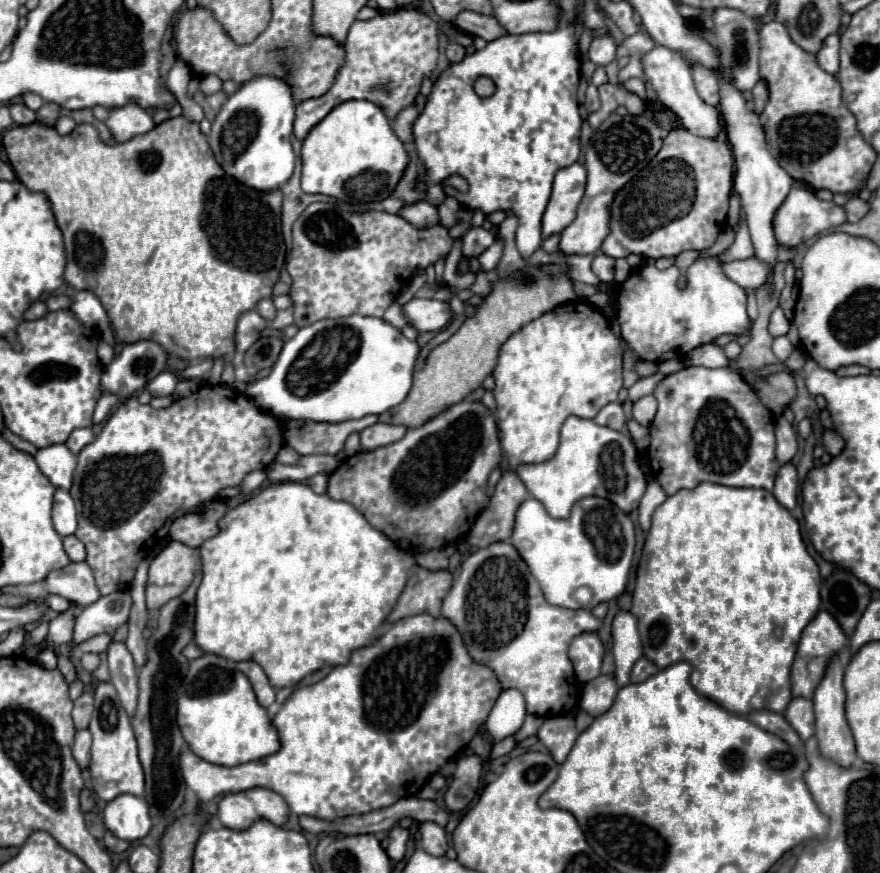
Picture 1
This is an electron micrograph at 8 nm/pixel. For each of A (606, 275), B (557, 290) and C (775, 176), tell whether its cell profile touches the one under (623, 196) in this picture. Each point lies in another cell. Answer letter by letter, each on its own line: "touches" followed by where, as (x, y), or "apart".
A: touches (607, 255)
B: apart
C: touches (733, 162)

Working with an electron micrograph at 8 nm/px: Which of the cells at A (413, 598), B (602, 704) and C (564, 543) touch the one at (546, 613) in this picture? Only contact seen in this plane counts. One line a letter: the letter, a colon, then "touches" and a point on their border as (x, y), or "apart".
A: touches (446, 595)
B: touches (580, 696)
C: touches (537, 581)

